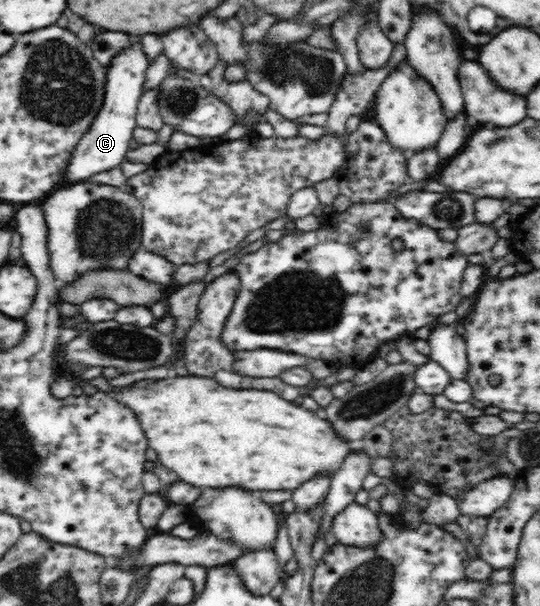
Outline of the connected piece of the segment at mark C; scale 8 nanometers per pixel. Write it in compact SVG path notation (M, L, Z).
M130 36L130 38L132 38L132 44L124 50L120 50L108 66L108 82L105 82L104 103L102 103L101 110L98 111L79 145L72 152L67 170L64 172L59 186L86 182L92 174L104 172L112 167L116 168L121 164L129 150L130 140L133 139L133 130L137 127L137 105L143 92L144 74L149 66L141 41L136 36Z

